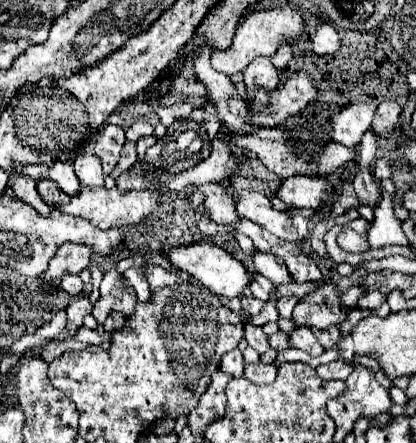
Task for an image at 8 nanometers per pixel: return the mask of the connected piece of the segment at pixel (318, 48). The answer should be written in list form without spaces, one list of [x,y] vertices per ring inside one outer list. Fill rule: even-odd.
[[[319,22],[315,32],[311,34],[311,48],[315,54],[335,54],[339,50],[339,36],[329,26],[329,22]]]

